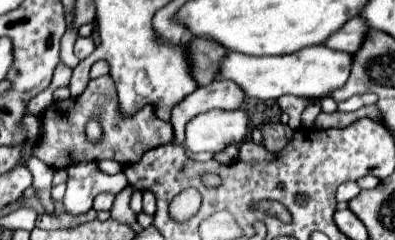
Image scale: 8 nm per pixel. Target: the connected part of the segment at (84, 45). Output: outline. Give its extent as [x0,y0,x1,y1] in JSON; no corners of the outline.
[74,37,94,61]

